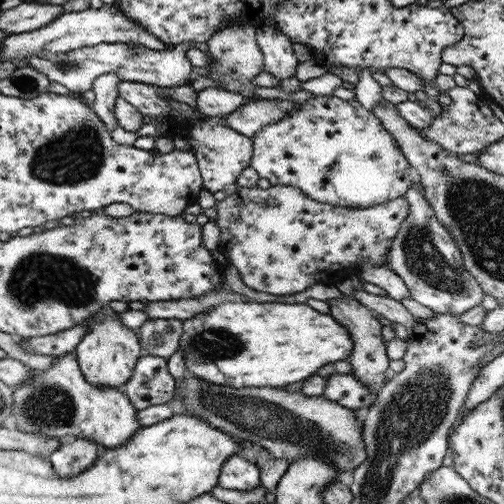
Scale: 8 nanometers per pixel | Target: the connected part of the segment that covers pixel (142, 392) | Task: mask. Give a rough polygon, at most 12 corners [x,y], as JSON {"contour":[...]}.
{"contour":[[141,355],[120,389],[139,411],[171,403],[166,359]]}

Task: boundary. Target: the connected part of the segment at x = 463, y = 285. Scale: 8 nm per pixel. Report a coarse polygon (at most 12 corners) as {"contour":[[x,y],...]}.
{"contour":[[421,184],[387,251],[409,298],[460,315],[483,292]]}

